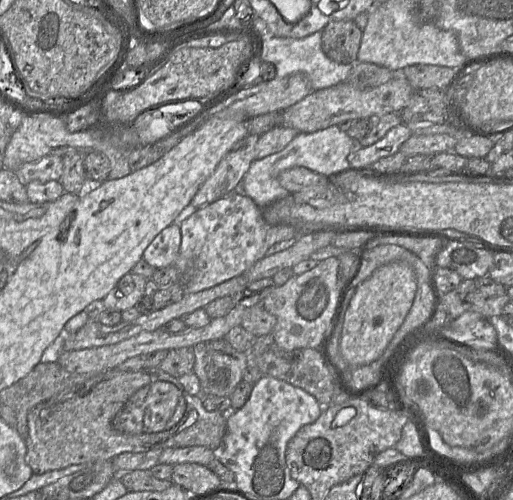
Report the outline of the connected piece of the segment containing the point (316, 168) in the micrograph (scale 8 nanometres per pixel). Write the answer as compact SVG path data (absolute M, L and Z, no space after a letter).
M339 125L310 133L299 132L281 151L252 162L241 181L241 192L250 197L261 209L268 207L273 202L290 195L279 183L278 176L282 171L292 167L305 167L324 177L334 176L352 168L348 162L348 155L353 144L353 138L342 131Z

